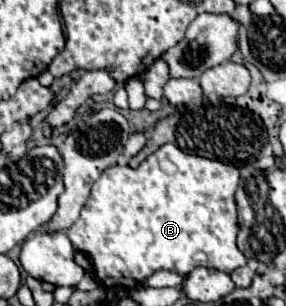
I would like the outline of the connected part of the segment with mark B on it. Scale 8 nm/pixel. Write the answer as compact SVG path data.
M161 145L137 169L129 165L115 165L95 181L87 205L81 209L79 219L65 231L73 247L89 257L95 277L105 289L135 289L145 283L155 271L167 269L179 275L195 267L217 269L231 273L247 263L245 255L237 249L237 205L235 191L239 185L239 171L233 165L205 159L199 155L183 153L177 145Z

